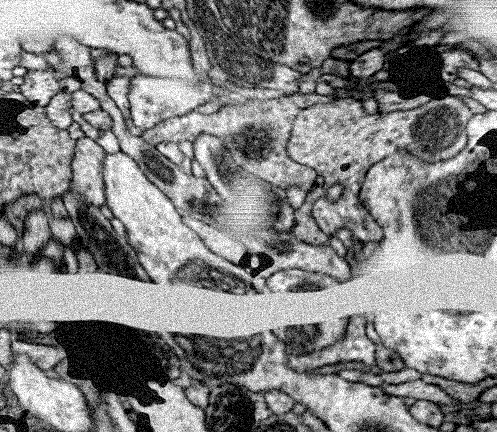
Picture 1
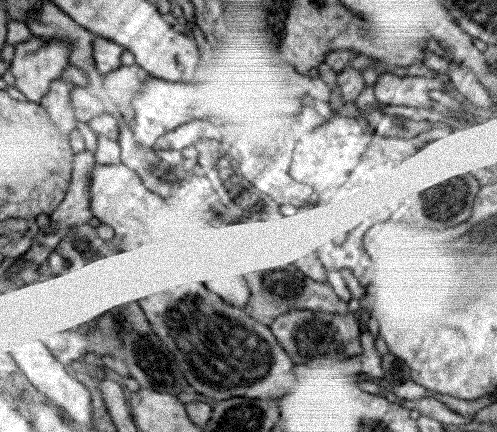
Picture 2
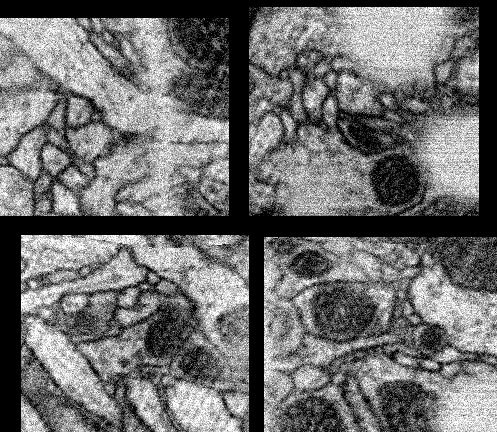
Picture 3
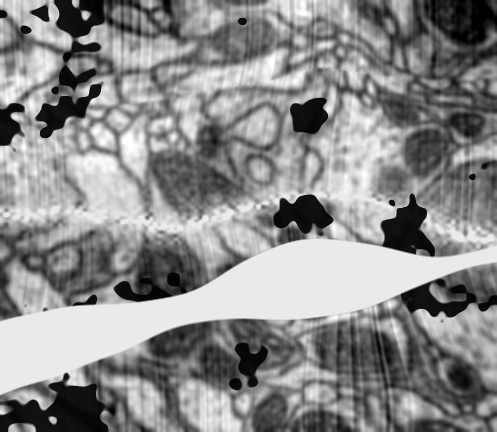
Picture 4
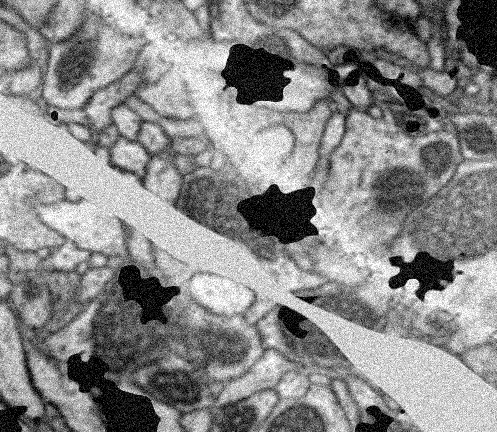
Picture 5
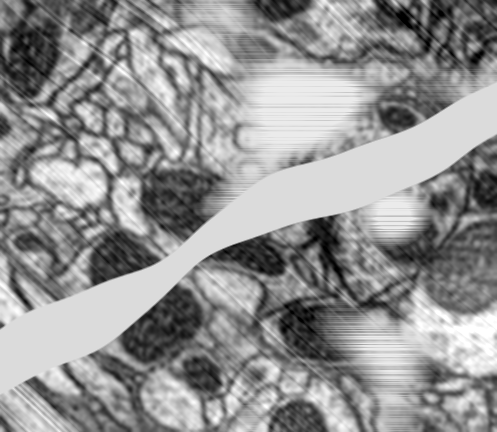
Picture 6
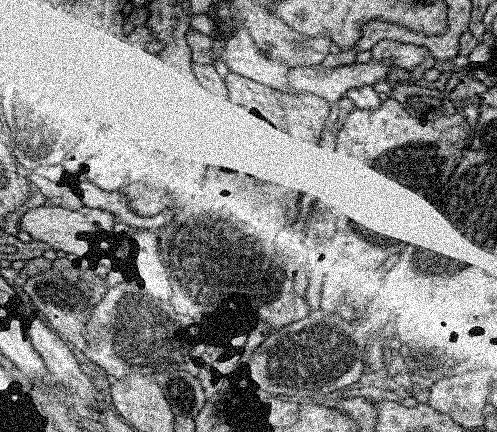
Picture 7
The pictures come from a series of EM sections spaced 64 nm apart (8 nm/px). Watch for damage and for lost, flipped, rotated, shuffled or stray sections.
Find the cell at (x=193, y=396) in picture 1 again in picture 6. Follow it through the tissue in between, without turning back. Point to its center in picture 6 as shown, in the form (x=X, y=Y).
(x=215, y=413)

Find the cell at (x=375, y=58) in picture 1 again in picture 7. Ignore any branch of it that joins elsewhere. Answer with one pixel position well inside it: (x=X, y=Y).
(x=365, y=98)

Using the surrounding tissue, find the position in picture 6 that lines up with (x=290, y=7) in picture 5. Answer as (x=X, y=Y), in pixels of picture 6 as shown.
(x=286, y=19)

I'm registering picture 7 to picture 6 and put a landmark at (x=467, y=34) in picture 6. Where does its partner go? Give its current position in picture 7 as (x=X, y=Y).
(x=488, y=18)

